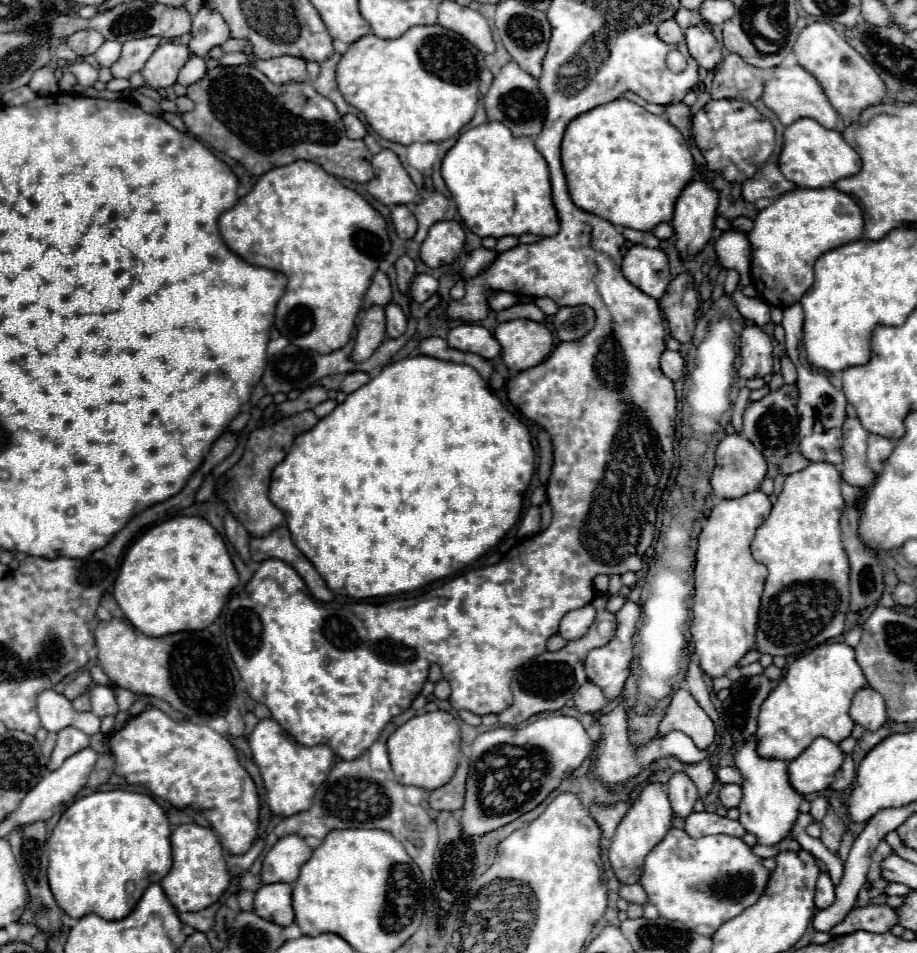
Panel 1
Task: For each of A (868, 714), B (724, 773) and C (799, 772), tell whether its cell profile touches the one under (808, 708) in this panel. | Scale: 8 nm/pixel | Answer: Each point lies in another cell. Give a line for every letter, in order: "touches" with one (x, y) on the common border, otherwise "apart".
A: touches (851, 704)
B: apart
C: touches (810, 744)

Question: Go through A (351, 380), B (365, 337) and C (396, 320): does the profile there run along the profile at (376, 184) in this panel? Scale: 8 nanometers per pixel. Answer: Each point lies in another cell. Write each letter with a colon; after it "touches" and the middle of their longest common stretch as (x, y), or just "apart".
A: apart
B: apart
C: apart

